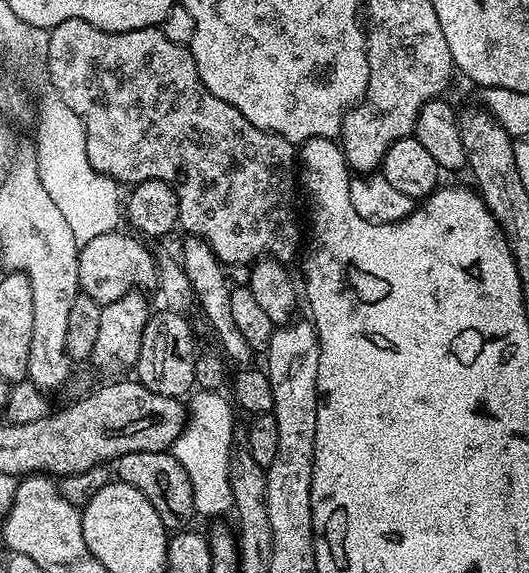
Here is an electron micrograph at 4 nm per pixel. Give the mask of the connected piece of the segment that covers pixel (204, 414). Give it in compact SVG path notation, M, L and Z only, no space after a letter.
M199 390L189 400L186 427L172 448L176 461L180 461L184 473L188 473L188 481L192 481L192 501L199 516L220 515L234 506L230 484L230 461L235 450L234 413L230 409L231 402L222 395L218 391Z

